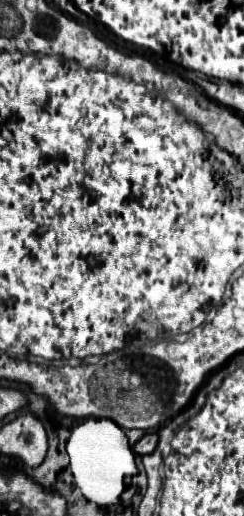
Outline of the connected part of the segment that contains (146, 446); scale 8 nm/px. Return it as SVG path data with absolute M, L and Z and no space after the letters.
M151 433L151 435L145 435L139 443L135 443L133 451L139 453L139 455L149 455L149 453L155 451L155 447L157 447L157 435Z

